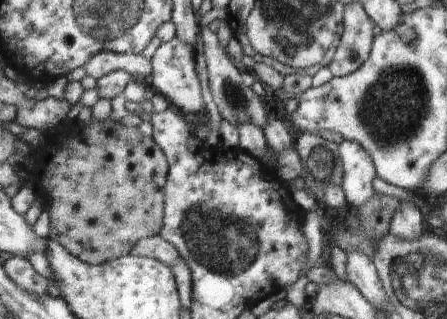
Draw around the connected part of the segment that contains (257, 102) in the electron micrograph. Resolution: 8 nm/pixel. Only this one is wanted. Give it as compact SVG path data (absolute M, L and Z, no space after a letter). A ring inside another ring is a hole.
M203 26L199 35L205 44L204 54L207 61L207 74L209 74L209 88L211 88L213 100L219 109L221 117L232 125L235 124L235 127L238 127L239 124L253 122L259 128L265 128L268 116L268 113L264 110L265 105L251 88L243 84L241 79L242 68L236 65L225 53L226 50L220 45L217 34L212 32L208 26Z

